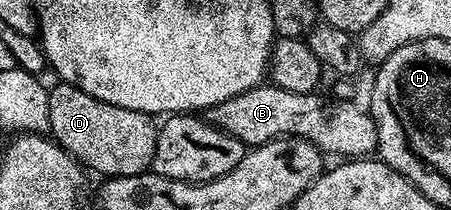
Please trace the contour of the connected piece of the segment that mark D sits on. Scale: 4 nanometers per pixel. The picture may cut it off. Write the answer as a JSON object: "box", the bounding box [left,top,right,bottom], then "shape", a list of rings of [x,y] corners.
{"box":[47,81,157,178],"shape":[[[59,81],[55,83],[55,86],[52,84],[47,90],[47,98],[49,99],[49,123],[51,124],[50,136],[67,154],[74,157],[92,174],[93,172],[103,173],[104,178],[128,177],[148,172],[151,169],[157,147],[157,125],[156,122],[151,122],[154,120],[148,114],[117,107],[101,99],[93,99],[93,95],[81,91],[81,87],[70,85],[68,81]]]}

